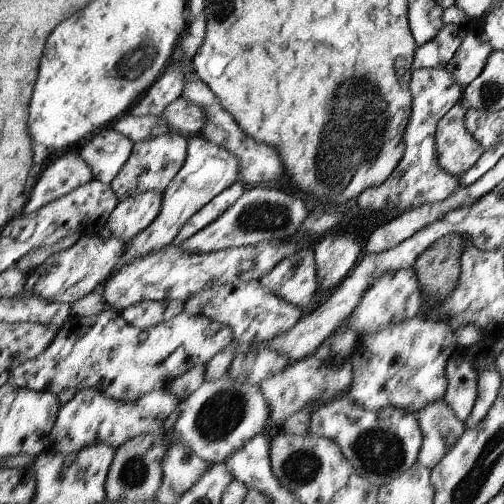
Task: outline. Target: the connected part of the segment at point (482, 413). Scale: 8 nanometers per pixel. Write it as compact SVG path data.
M497 368L482 369L478 372L478 396L471 413L464 422L466 430L474 428L485 419L490 407L495 403L502 381L500 371Z

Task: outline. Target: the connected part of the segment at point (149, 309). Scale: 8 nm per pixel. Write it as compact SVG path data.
M161 300L142 301L120 312L124 320L139 329L156 326L170 320L175 314L182 313L185 301Z

